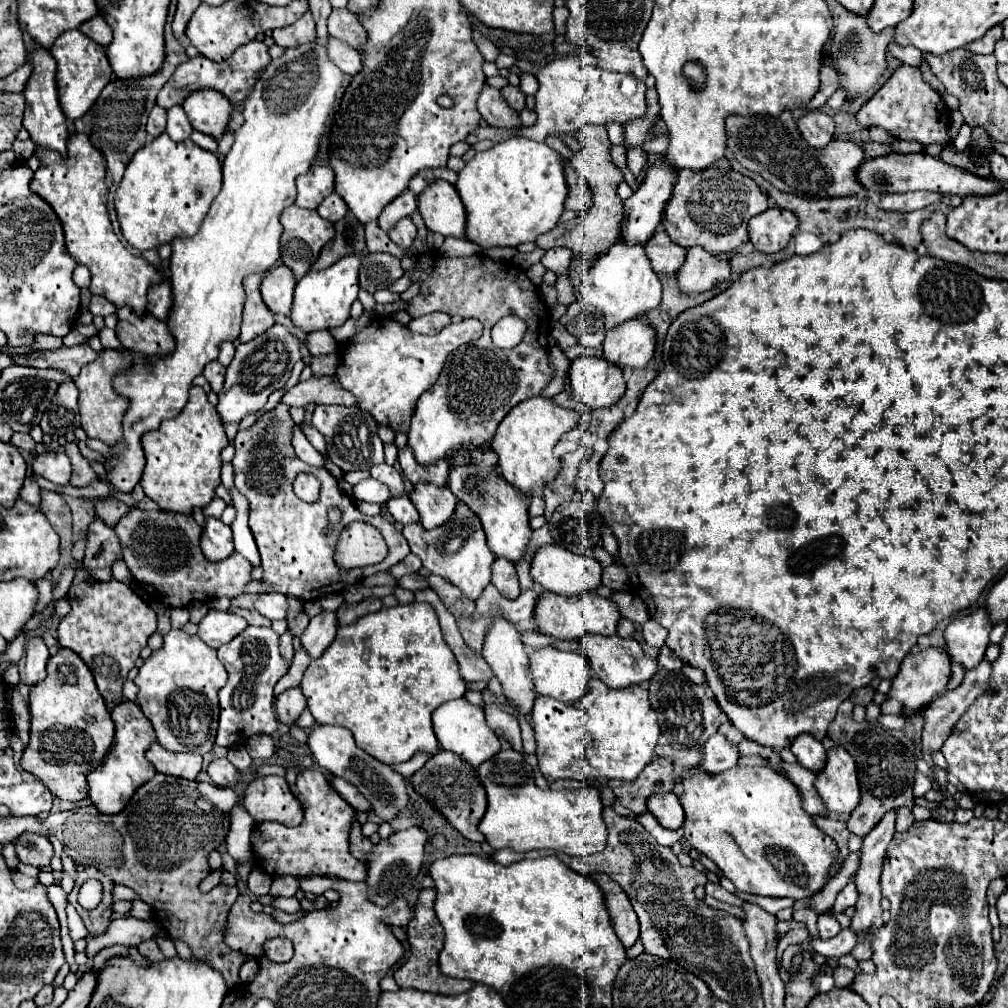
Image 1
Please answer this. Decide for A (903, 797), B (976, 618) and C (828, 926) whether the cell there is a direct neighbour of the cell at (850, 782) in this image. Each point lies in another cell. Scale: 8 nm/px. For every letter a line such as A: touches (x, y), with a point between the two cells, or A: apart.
A: touches (857, 776)
B: apart
C: apart

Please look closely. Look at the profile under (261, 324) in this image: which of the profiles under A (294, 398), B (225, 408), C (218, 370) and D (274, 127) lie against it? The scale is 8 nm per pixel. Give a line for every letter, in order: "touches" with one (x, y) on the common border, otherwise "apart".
A: apart
B: touches (258, 334)
C: apart
D: touches (244, 297)

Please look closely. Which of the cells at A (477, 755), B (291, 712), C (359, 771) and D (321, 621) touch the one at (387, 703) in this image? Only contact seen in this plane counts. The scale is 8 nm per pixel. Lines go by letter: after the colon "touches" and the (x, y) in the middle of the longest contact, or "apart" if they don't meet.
A: touches (432, 722)
B: touches (304, 694)
C: touches (355, 741)
D: touches (329, 645)

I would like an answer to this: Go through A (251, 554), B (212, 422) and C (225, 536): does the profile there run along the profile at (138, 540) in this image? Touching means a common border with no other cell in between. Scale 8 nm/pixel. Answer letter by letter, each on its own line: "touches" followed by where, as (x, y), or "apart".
A: touches (245, 558)
B: touches (175, 511)
C: touches (205, 555)

